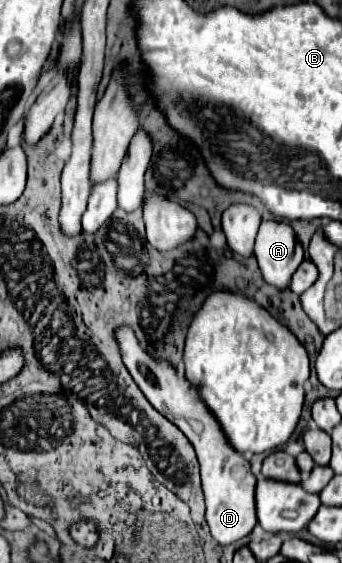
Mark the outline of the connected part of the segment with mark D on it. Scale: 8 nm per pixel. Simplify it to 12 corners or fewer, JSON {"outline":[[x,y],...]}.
{"outline":[[117,330],[155,410],[195,446],[217,544],[251,534],[255,478],[171,364]]}

